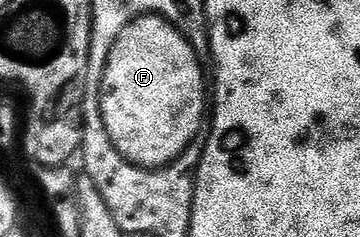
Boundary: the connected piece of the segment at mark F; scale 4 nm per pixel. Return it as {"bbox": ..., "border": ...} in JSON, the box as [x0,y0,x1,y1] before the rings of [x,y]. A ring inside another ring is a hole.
{"bbox":[99,16,209,168],"border":[[[138,16],[121,30],[105,62],[99,83],[99,105],[103,125],[113,146],[130,164],[138,168],[163,168],[182,155],[205,124],[203,111],[209,108],[209,84],[203,81],[203,74],[205,68],[197,60],[193,46],[163,16]]]}

